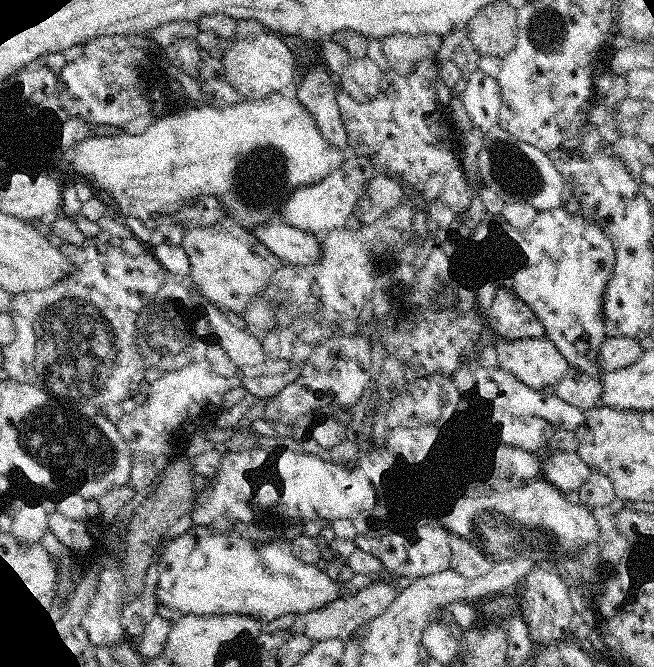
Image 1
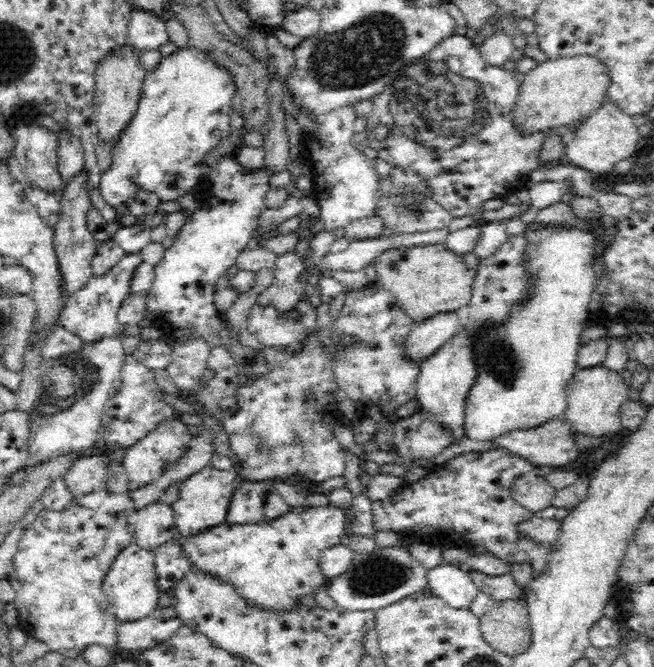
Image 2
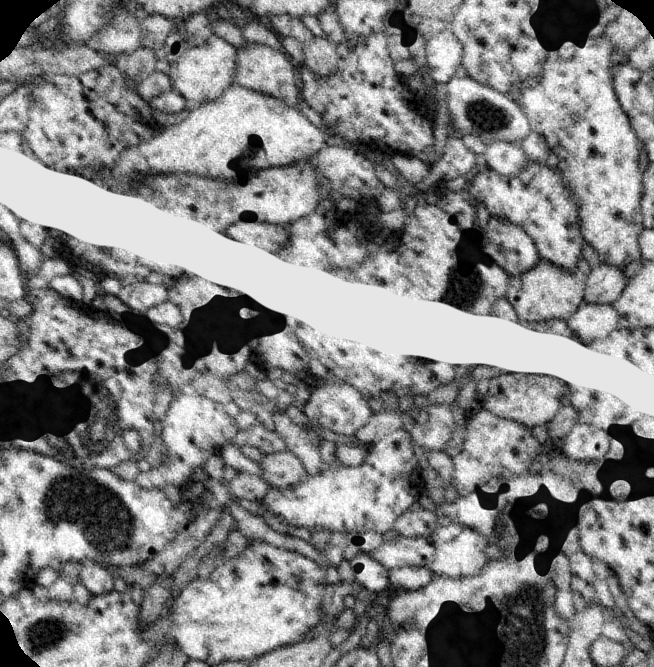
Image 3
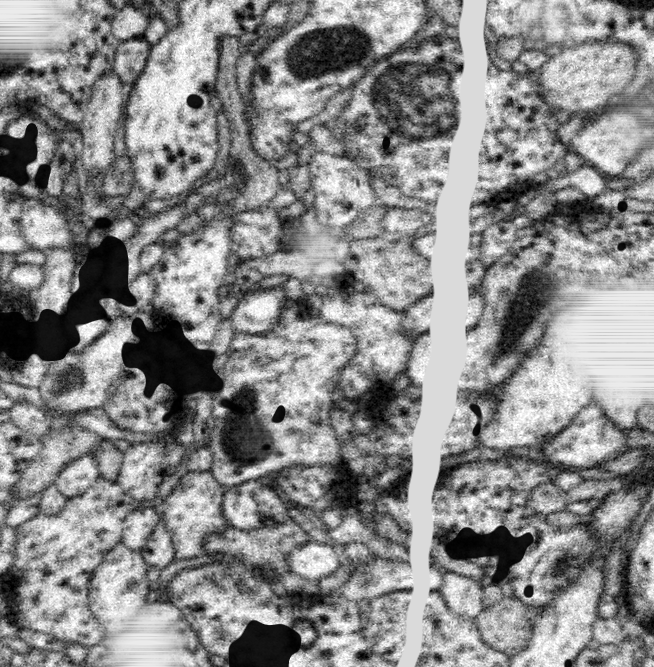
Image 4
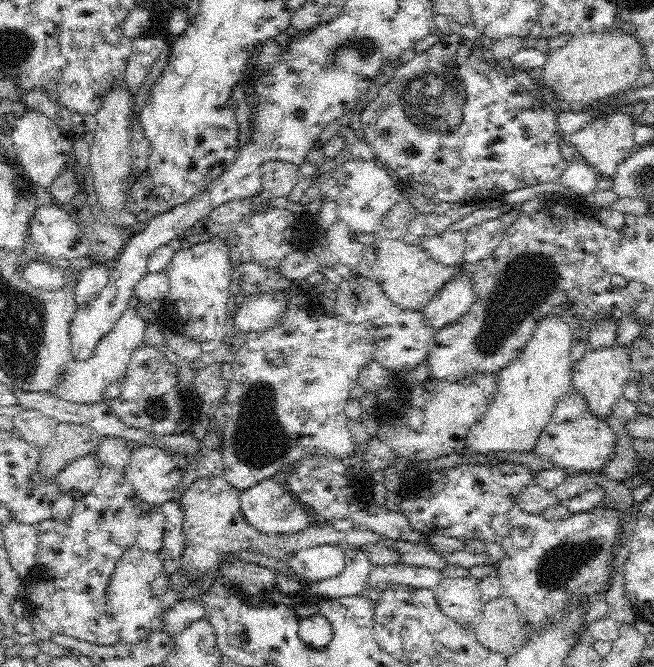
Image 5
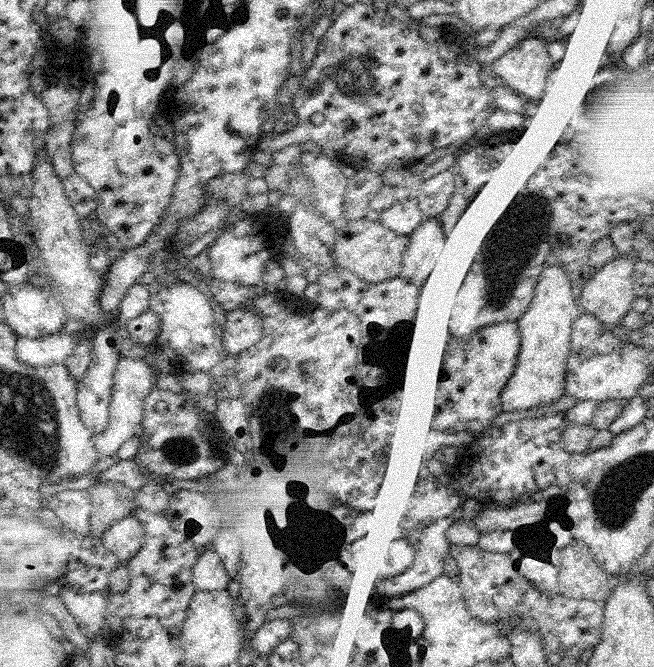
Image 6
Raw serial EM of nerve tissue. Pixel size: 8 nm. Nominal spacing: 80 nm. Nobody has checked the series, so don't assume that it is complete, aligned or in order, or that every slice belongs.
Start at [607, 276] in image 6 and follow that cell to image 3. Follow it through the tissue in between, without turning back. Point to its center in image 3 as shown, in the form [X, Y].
[202, 73]

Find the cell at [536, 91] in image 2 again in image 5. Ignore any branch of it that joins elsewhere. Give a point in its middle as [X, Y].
[594, 67]

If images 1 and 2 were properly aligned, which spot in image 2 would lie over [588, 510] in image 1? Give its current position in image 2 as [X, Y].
[45, 473]

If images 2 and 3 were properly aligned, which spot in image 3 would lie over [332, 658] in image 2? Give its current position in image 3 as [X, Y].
[579, 92]

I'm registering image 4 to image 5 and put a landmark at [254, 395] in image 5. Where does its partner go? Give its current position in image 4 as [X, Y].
[240, 394]

